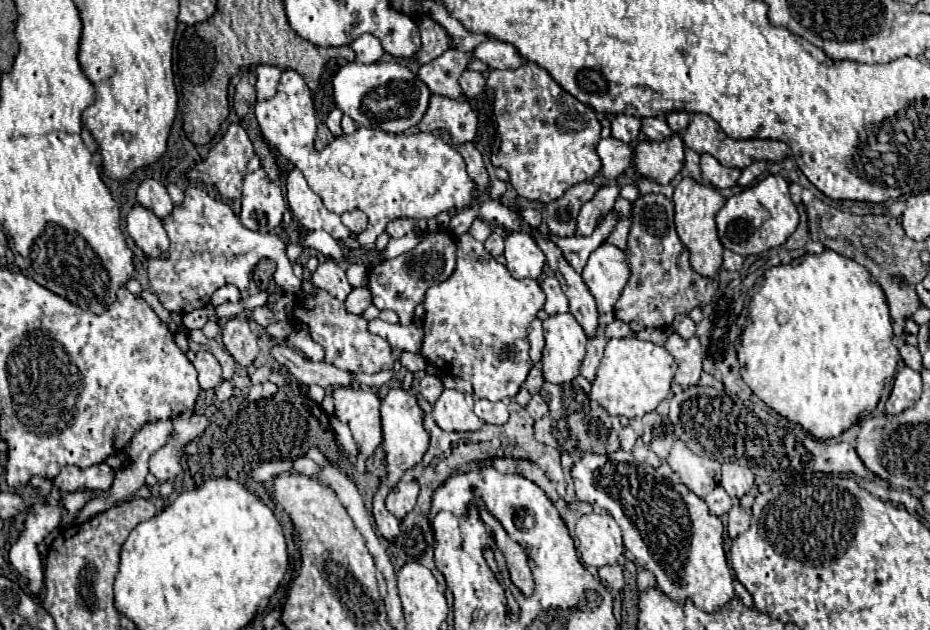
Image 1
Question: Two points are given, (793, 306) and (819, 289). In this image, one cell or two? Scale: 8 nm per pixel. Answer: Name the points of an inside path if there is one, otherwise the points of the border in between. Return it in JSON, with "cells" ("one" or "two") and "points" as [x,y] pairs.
{"cells":"one","points":[[807,303]]}

